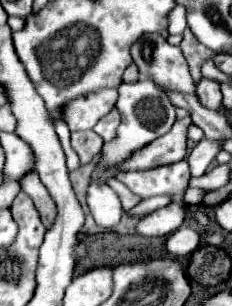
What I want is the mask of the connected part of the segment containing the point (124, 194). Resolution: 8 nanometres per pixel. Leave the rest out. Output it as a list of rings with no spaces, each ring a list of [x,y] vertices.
[[[110,178],[108,180],[108,186],[112,186],[112,190],[116,190],[116,194],[118,194],[118,198],[120,198],[120,202],[122,202],[122,208],[124,210],[130,210],[132,206],[136,206],[138,202],[140,202],[140,198],[136,196],[136,194],[132,194],[122,182],[118,182],[116,178]]]

